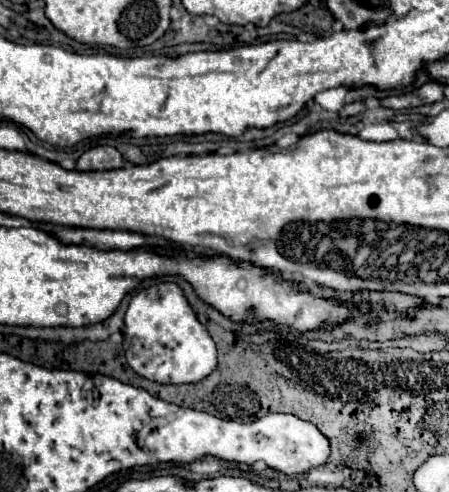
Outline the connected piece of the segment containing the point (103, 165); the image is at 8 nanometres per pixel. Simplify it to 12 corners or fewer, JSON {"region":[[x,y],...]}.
{"region":[[93,146],[77,170],[111,170],[125,164],[113,146]]}

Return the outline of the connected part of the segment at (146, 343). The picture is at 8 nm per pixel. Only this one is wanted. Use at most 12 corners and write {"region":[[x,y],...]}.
{"region":[[181,288],[137,292],[125,314],[127,364],[191,384],[217,350]]}

